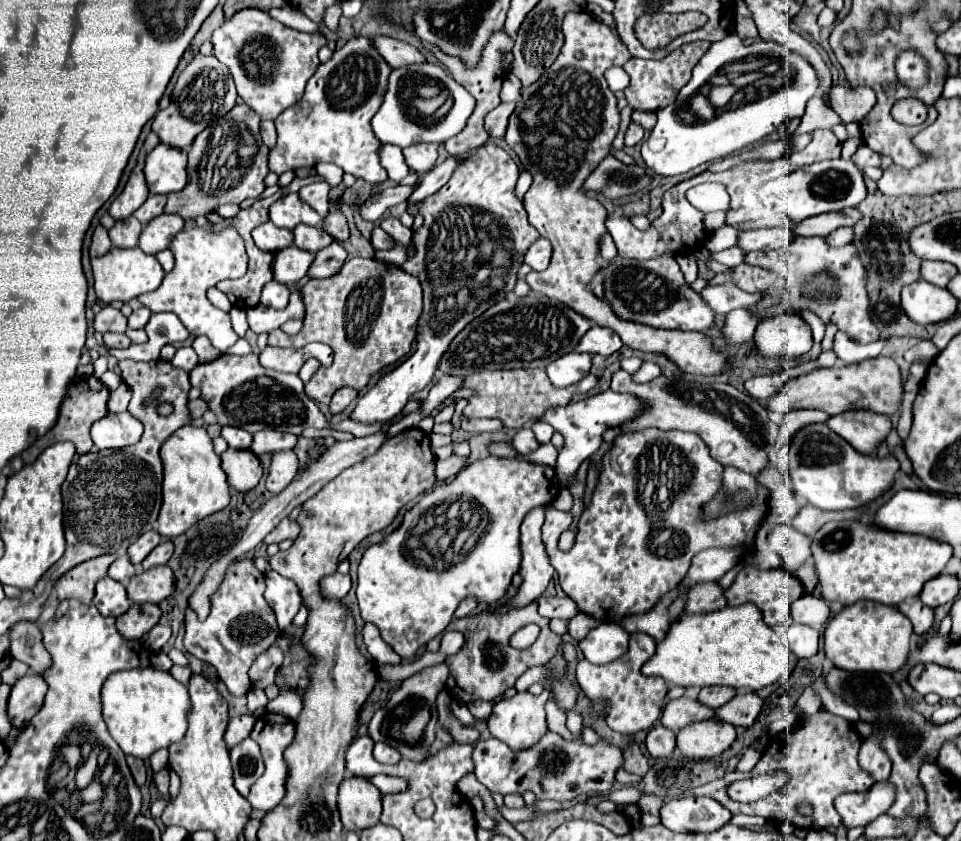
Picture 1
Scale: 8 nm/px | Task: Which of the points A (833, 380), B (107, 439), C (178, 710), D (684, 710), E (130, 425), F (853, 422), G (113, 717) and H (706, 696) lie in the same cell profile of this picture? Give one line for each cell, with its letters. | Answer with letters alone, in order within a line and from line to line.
A
B E
C G
D
F
H

